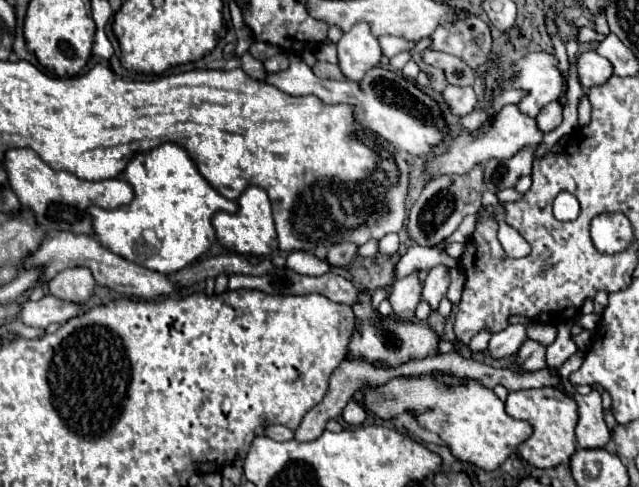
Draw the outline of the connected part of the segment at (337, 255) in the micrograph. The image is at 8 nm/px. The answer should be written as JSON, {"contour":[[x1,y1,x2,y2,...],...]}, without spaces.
{"contour":[[339,243,337,247,331,247,327,253,327,263,331,267,345,267,353,261,357,253,357,247,353,243]]}

